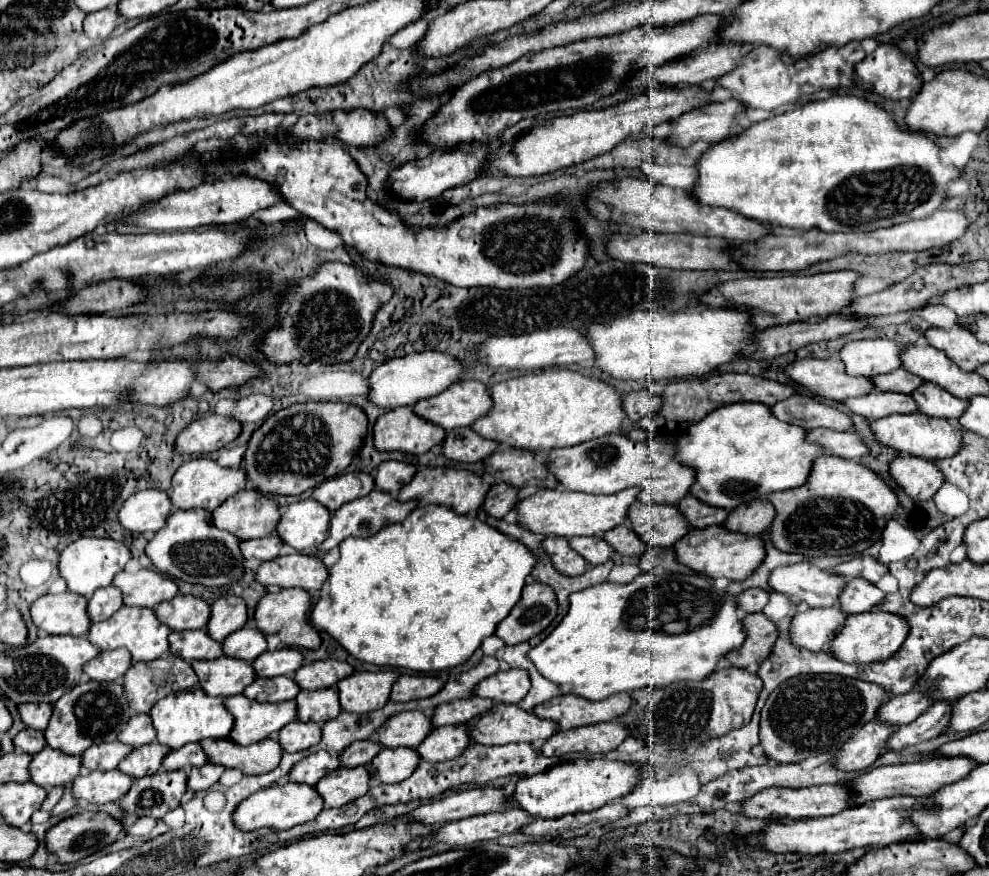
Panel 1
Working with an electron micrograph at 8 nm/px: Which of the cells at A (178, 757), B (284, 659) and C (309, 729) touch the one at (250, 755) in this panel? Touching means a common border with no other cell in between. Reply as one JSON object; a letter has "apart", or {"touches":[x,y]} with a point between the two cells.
{"A":{"touches":[204,751]},"B":"apart","C":{"touches":[280,744]}}

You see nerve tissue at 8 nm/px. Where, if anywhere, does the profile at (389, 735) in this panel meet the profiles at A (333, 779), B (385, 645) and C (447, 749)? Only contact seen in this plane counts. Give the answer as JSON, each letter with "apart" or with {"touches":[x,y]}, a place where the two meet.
{"A":"apart","B":"apart","C":{"touches":[425,737]}}

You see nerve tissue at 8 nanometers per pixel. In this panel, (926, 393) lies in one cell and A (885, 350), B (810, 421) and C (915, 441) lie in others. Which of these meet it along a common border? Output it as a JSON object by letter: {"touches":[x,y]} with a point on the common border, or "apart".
{"A":"apart","B":"apart","C":{"touches":[932,416]}}

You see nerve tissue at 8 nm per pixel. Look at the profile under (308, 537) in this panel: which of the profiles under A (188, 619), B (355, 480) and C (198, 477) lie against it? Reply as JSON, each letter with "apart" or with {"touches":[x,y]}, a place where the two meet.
{"A":"apart","B":{"touches":[322,504]},"C":"apart"}

